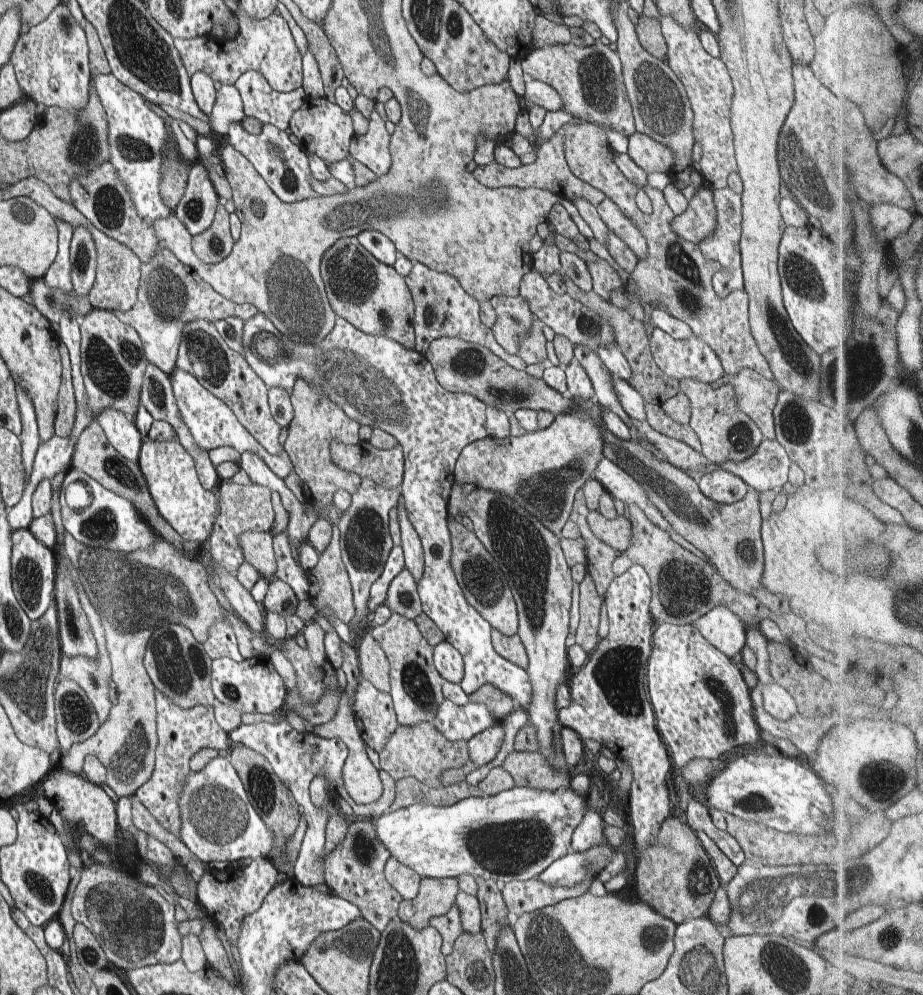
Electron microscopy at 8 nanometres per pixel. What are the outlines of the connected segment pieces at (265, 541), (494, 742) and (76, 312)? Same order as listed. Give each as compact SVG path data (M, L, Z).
M244 531L238 542L246 562L267 580L274 578L277 567L273 549L273 535L266 531Z
M500 722L473 736L468 743L469 758L481 767L488 764L498 754L505 737L505 730Z
M43 278L33 279L30 283L28 298L32 300L32 305L38 309L38 312L47 318L50 322L54 324L59 324L60 319L64 314L70 317L75 317L76 320L82 321L82 318L86 317L91 313L93 309L91 302L89 301L89 295L79 295L76 291L63 291L60 289L55 289L48 286Z

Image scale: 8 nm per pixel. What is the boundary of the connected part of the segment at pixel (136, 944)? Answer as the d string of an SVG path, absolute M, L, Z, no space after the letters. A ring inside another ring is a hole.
M91 861L80 869L80 881L70 900L71 913L77 923L82 923L99 940L105 950L111 969L123 975L130 969L147 965L172 964L181 958L183 937L179 934L174 917L174 905L169 904L152 885L140 883L114 866Z

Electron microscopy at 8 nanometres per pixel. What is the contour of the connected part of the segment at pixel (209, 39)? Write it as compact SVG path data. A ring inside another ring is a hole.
M240 13L239 31L234 40L226 40L223 37L216 37L212 34L196 37L193 39L174 39L176 50L180 53L183 65L191 76L194 73L205 72L214 82L221 82L222 85L234 85L236 79L246 71L255 70L261 72L270 86L281 93L300 89L303 86L303 56L296 46L290 27L280 13L272 13L263 19L257 19Z

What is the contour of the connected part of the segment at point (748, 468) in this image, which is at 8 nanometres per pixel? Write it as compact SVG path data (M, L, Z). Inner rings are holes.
M764 438L756 452L743 461L728 461L719 465L708 463L697 471L688 471L698 481L705 474L724 469L741 478L756 492L779 491L788 483L788 468L791 460L785 448L776 440Z

